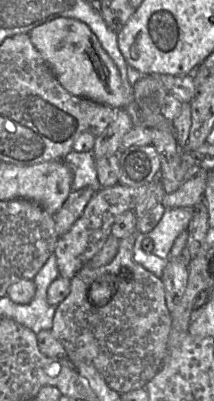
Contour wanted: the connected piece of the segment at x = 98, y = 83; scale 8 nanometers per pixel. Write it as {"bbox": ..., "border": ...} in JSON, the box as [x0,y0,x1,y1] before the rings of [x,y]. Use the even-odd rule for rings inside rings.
{"bbox":[28,18,128,109],"border":[[[55,18],[33,28],[28,35],[59,83],[70,94],[114,109],[127,106],[128,97],[118,68],[85,23],[73,18]]]}

